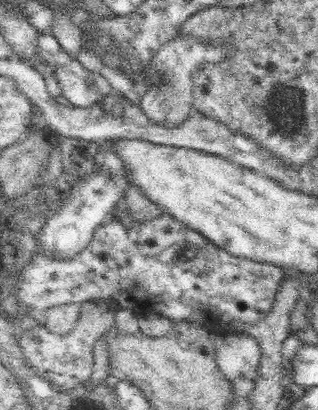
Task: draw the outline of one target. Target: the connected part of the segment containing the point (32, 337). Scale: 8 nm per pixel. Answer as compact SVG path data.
M92 300L83 308L73 329L64 335L52 333L44 324L36 326L34 330L26 330L18 339L17 350L24 353L26 361L32 365L34 372L44 379L48 379L56 391L67 391L90 378L93 369L94 343L113 329L114 312L112 307L103 300Z

